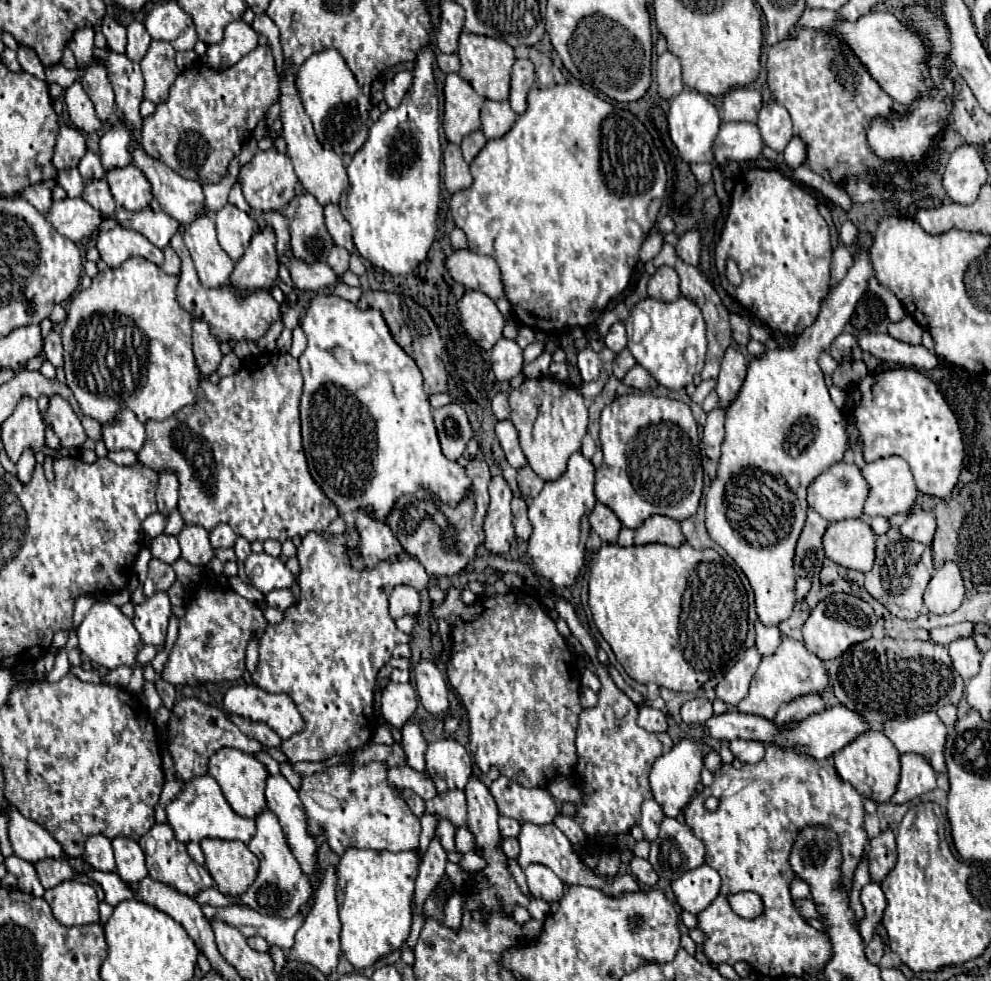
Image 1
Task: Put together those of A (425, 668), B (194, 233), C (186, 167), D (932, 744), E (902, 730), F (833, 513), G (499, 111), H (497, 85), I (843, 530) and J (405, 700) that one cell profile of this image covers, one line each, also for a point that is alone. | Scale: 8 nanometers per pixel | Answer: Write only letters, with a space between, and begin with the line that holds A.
A
B
C
D E
F
G
H
I
J

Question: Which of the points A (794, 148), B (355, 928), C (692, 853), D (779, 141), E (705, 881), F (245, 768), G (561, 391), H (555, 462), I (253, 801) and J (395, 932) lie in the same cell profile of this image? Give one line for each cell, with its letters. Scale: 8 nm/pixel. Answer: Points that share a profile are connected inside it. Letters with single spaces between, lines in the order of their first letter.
A
B J
C
D
E
F I
G H

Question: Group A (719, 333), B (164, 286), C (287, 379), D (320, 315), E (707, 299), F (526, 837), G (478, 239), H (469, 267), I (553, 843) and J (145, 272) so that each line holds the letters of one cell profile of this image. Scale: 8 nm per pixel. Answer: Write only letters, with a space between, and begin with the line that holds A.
A E
B J
C
D
F I
G
H

